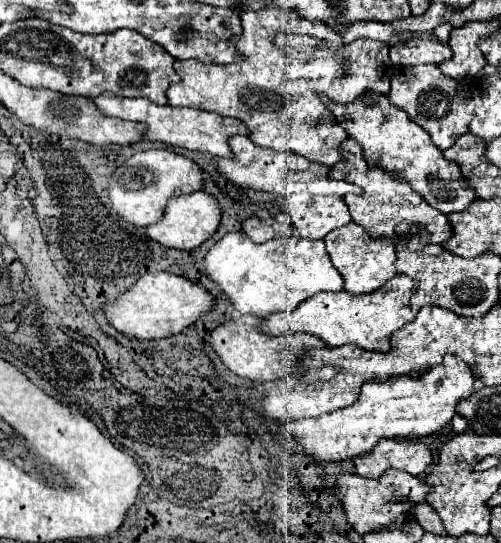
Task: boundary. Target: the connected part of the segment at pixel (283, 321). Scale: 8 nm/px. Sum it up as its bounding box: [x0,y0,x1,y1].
[262,275,416,351]

